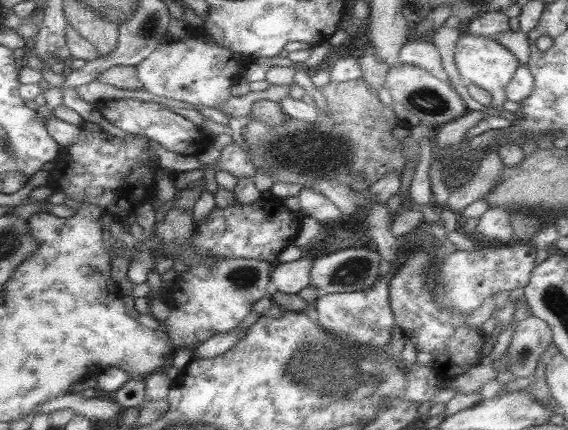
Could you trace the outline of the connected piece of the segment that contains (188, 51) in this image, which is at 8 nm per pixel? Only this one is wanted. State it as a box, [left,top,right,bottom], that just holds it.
[135,33,248,108]

